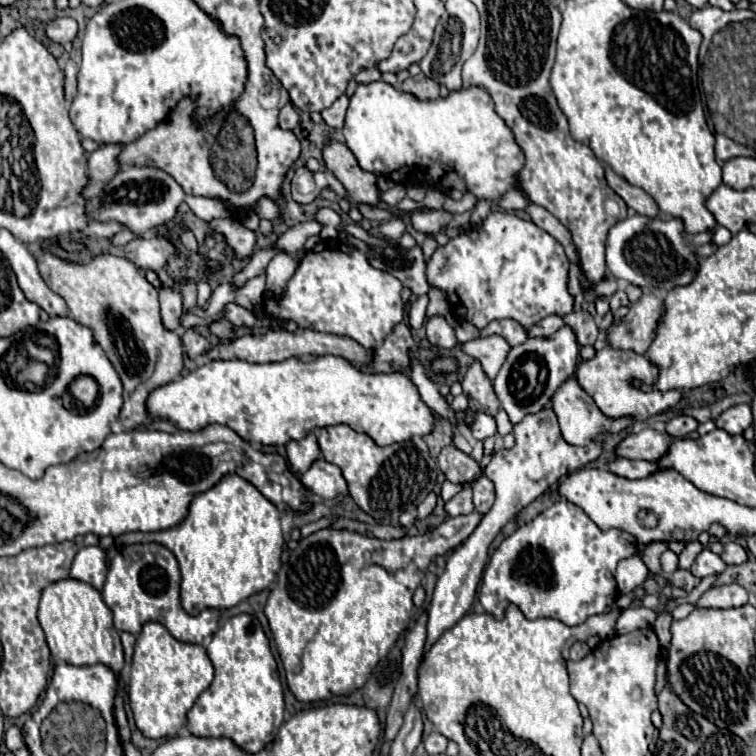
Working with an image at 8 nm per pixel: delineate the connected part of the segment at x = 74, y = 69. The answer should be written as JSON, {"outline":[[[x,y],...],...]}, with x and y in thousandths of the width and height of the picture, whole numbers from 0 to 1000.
{"outline":[[[91,79],[89,87],[86,87],[86,130],[89,135],[94,135],[99,130],[99,122],[102,122],[102,95],[104,95],[104,87]]]}

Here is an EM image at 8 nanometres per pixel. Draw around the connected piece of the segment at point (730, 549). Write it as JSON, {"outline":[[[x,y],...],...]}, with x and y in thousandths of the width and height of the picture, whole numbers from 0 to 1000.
{"outline":[[[964,717],[964,720],[959,720],[954,738],[959,746],[983,746],[983,743],[988,743],[988,728],[975,717]]]}

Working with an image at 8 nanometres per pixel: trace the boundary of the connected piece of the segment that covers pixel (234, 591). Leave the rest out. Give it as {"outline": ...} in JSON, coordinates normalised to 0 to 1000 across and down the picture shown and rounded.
{"outline":[[[298,630],[279,648],[261,653],[250,669],[250,683],[226,701],[213,701],[197,706],[202,717],[221,722],[239,751],[239,799],[247,812],[261,815],[274,804],[300,807],[327,794],[329,788],[351,780],[366,762],[372,751],[374,730],[374,704],[372,704],[372,677],[327,635],[316,630]]]}

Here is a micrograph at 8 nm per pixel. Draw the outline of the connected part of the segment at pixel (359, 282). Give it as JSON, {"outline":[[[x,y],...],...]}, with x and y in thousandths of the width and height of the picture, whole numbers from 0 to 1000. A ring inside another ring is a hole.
{"outline":[[[422,317],[396,347],[372,394],[353,394],[345,415],[388,423],[398,434],[459,444],[480,460],[501,460],[509,444],[533,423],[530,373],[515,360],[493,354],[483,336],[451,317]]]}

